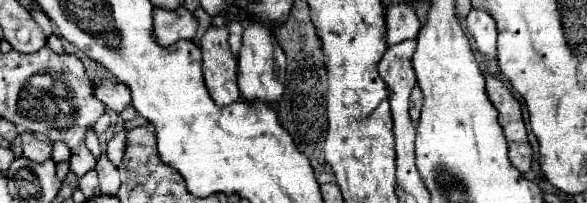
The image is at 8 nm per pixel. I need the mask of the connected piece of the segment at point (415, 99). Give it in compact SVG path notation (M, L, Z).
M415 85L415 87L413 87L413 93L411 93L411 103L409 103L409 115L411 115L413 125L419 121L421 107L423 107L423 93L421 93L421 89Z

